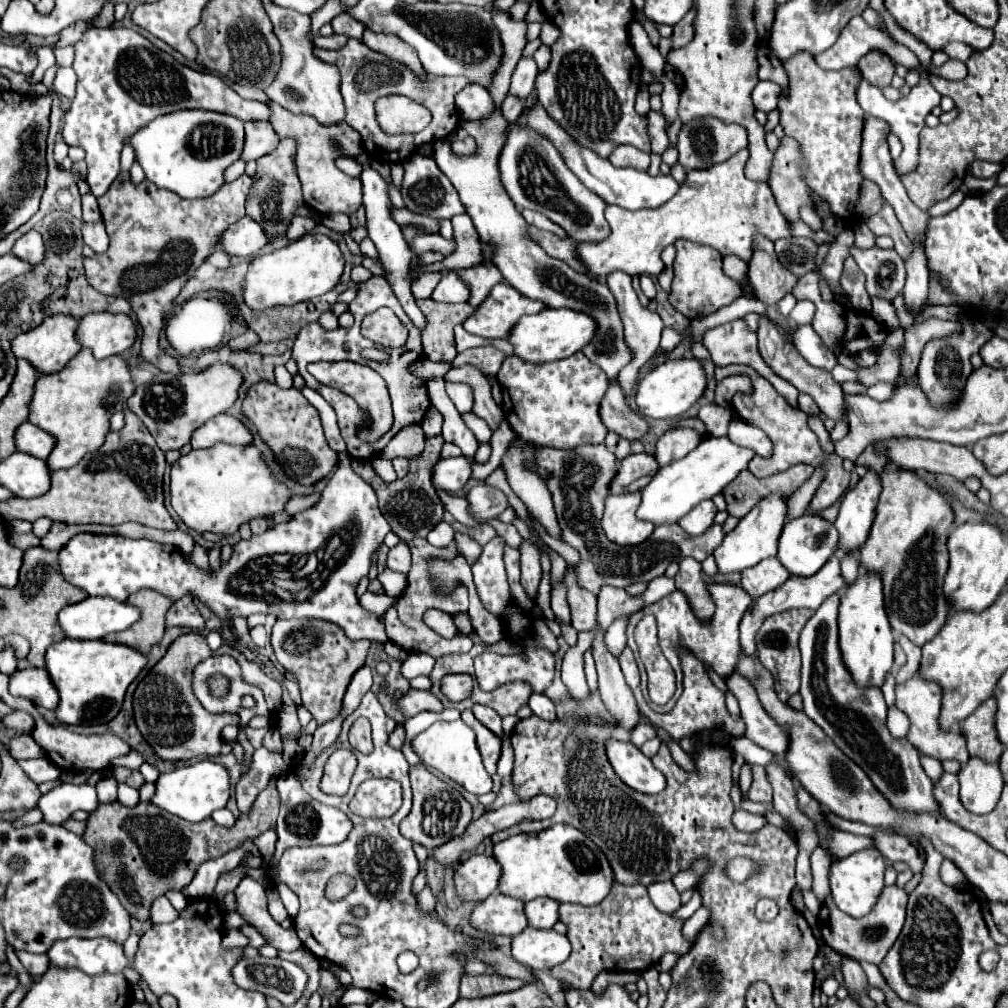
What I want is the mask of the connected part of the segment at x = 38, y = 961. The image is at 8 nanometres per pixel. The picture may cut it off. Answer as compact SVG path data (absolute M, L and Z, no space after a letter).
M17 952L21 964L27 968L31 976L41 976L49 968L49 960L45 954L31 954L31 952Z

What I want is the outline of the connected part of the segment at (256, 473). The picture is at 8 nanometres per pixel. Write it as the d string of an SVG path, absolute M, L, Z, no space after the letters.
M215 444L209 450L191 450L187 456L181 456L175 466L171 466L171 506L177 516L187 524L187 528L205 534L223 534L231 536L239 530L241 524L251 522L255 518L269 518L285 508L291 500L293 492L289 486L279 482L269 466L263 460L263 454L253 446L231 446L231 444Z

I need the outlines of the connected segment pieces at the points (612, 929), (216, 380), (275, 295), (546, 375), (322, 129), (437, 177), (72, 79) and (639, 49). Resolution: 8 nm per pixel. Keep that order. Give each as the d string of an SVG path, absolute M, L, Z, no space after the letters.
M615 882L609 896L595 906L579 906L579 904L561 904L561 922L567 924L567 938L573 944L571 956L553 968L553 976L563 980L575 988L587 990L595 976L603 970L609 972L643 972L649 966L657 964L663 954L673 952L677 956L685 954L701 930L693 940L687 940L681 932L683 920L677 920L669 914L663 914L649 900L647 888L641 884L625 886Z
M211 364L201 372L179 376L161 372L153 378L153 382L137 386L135 394L127 400L127 408L141 418L163 452L179 450L191 442L191 434L199 426L203 426L209 418L227 412L235 404L241 382L241 372L231 364Z
M305 234L297 242L291 242L289 246L275 250L271 254L263 254L249 264L243 290L245 304L253 310L263 310L269 306L297 304L327 294L337 286L343 274L343 266L345 258L337 242L333 242L325 234Z
M583 352L545 364L531 364L517 356L507 356L497 380L503 390L503 414L521 440L563 450L573 450L583 444L603 444L607 428L599 418L599 400L607 392L609 378Z
M267 102L271 108L269 122L273 124L279 138L295 138L295 165L301 186L303 186L303 200L307 206L315 208L321 214L353 214L361 206L361 180L343 174L335 166L335 158L349 158L359 155L363 150L362 138L359 132L351 130L345 122L335 126L323 126L315 118L305 114L291 114L283 110L279 104Z
M413 154L411 158L403 162L403 168L405 168L405 176L401 182L401 196L407 210L423 214L423 216L431 216L431 218L453 218L455 214L465 212L457 196L457 190L451 186L447 176L439 172L439 168L435 166L435 160L427 160L425 156Z
M59 68L57 76L55 76L55 82L53 82L53 92L63 94L67 98L73 98L75 82L77 82L77 76L75 76L73 68Z
M637 21L633 22L629 26L629 43L633 46L641 66L653 75L660 76L664 71L665 60L658 48L651 44L643 26Z

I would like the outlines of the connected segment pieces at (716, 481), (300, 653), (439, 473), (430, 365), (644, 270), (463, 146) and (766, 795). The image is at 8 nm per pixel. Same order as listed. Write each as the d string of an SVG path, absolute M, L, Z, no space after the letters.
M723 436L723 438L705 438L685 458L663 466L655 474L655 478L641 492L643 500L641 500L641 506L637 510L637 518L649 520L655 526L665 524L665 522L667 524L677 522L693 506L697 506L703 500L713 498L729 482L733 482L739 476L739 472L747 470L749 462L751 462L751 456L755 456L755 452L751 448L743 448L743 446L735 444L735 442L731 442L727 436Z
M277 620L271 632L271 646L277 656L277 662L285 668L285 676L299 684L299 692L303 698L303 706L313 714L317 724L325 724L333 720L341 710L343 694L353 678L353 674L366 663L367 650L371 646L369 640L349 640L339 626L323 620Z
M467 456L439 460L433 472L433 486L443 488L447 492L461 490L471 478L471 462L473 460Z
M423 358L423 362L415 362L411 366L413 374L423 378L423 380L429 380L429 378L435 378L435 376L443 376L447 374L447 370L451 370L451 364L449 362L431 362L427 358Z
M741 150L727 162L715 164L707 170L687 172L679 192L659 208L625 210L621 206L607 206L605 216L611 226L611 236L599 244L579 244L577 254L591 274L605 278L613 270L635 274L659 274L661 250L679 238L693 240L697 244L711 246L723 256L735 254L747 260L747 250L755 234L779 240L791 236L789 220L777 208L767 182L755 182L745 178L743 168L749 158L749 150Z
M467 136L463 140L451 142L451 149L457 155L469 155L476 151L477 145L471 136Z
M749 764L749 766L751 766L751 774L753 774L749 800L753 800L753 802L771 802L773 788L771 788L771 782L767 778L765 768L757 766L757 764Z

